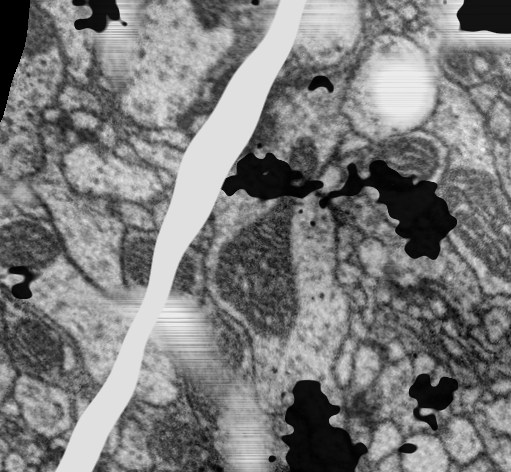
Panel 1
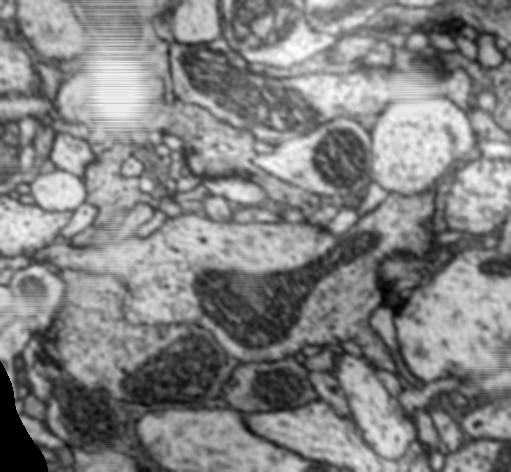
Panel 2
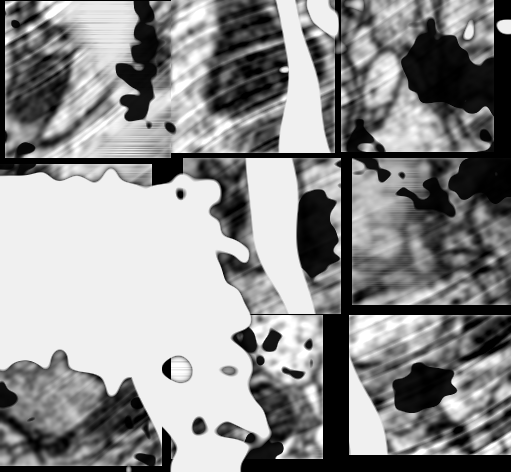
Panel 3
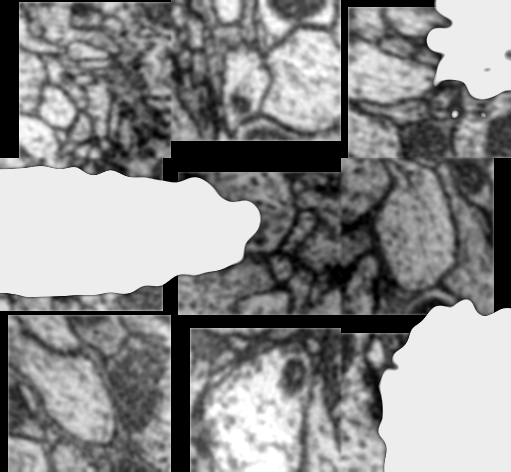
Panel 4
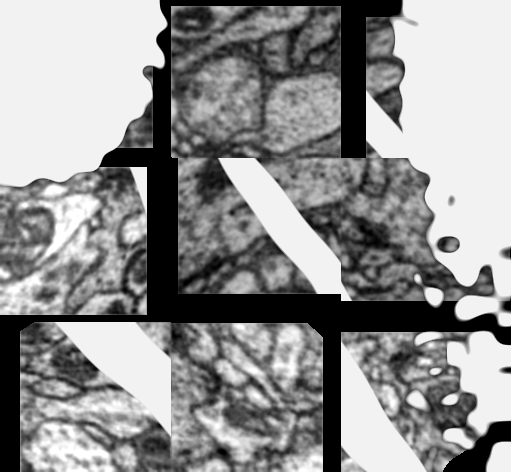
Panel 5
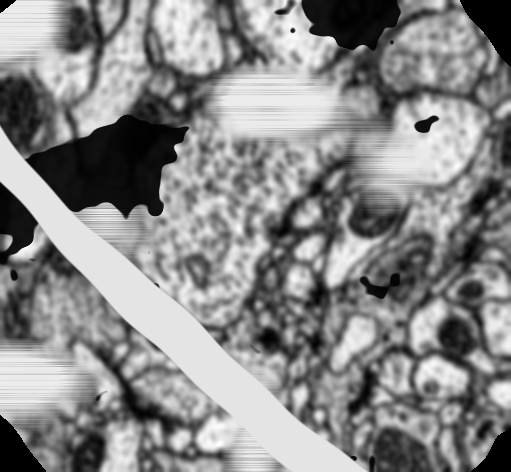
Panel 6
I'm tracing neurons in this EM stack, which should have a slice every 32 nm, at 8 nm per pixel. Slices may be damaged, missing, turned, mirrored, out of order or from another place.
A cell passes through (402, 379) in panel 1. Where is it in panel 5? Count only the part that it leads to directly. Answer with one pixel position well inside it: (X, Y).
(410, 218)

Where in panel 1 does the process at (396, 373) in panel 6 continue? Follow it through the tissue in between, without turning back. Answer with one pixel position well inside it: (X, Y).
(509, 253)

